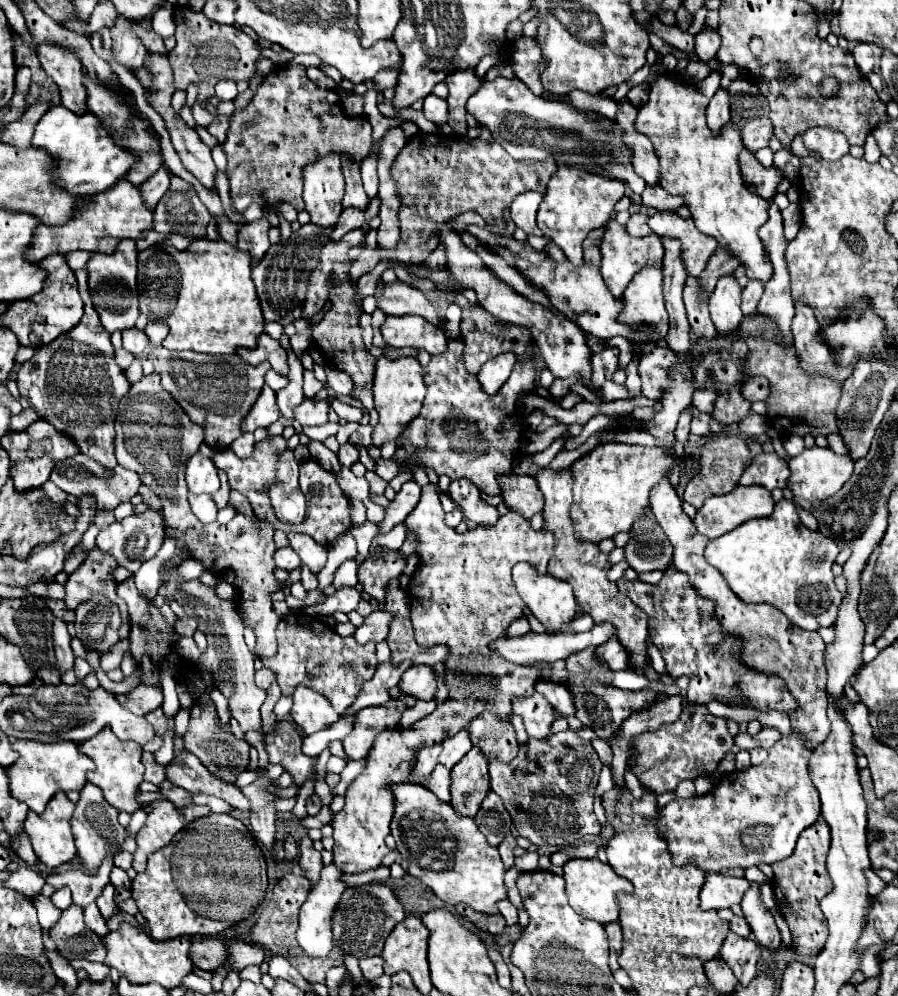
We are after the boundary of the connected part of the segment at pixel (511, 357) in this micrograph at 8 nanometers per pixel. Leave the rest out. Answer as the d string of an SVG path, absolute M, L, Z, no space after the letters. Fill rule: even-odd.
M507 352L507 354L499 354L495 358L491 358L479 372L477 380L481 382L483 390L487 394L497 394L499 388L507 382L511 370L513 370L513 364L515 364L515 354Z

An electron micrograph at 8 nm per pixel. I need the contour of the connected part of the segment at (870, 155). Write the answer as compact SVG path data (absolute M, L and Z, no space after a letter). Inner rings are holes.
M869 136L865 142L865 158L867 158L867 162L879 162L879 158L881 158L881 152L879 152L873 136Z

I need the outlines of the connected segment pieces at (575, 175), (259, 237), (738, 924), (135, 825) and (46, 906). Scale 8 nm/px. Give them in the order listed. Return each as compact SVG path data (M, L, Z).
M559 166L547 184L547 192L537 212L537 226L565 252L573 266L579 266L583 264L583 240L591 230L601 228L609 220L609 214L613 212L615 204L623 198L623 194L625 184L621 180L591 174L581 168Z
M261 218L261 220L255 220L255 222L249 222L249 224L241 226L239 228L237 248L247 252L251 256L251 260L259 262L267 254L267 250L271 246L271 242L267 238L267 230L269 228L271 226L269 226L267 218Z
M733 918L733 920L729 922L729 928L731 928L735 934L743 936L743 938L751 938L751 934L753 934L745 918Z
M146 808L137 809L131 817L129 826L127 827L127 837L136 836L138 831L143 827L146 822L148 812Z
M39 894L39 896L35 896L33 904L35 904L35 908L37 908L39 924L41 924L41 928L43 928L43 944L45 944L45 948L49 946L51 950L57 950L57 948L55 948L55 942L47 936L47 932L49 932L49 928L55 924L55 920L59 920L61 910L59 910L59 908L55 908L55 906L53 906L53 902L51 902L49 898L41 896L41 894Z

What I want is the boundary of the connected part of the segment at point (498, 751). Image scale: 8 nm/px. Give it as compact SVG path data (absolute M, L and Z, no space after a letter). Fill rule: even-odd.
M479 716L469 724L469 736L471 744L477 746L483 756L487 756L487 762L491 756L511 762L517 756L519 744L515 740L515 730L509 722L495 720L495 716Z

